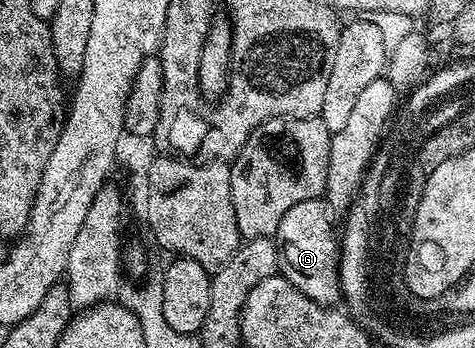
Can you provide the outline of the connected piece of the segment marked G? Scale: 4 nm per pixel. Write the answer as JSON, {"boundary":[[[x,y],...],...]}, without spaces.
{"boundary":[[[318,198],[299,202],[299,206],[291,206],[287,214],[283,214],[283,222],[279,222],[276,234],[277,267],[291,286],[295,286],[311,302],[333,306],[342,299],[340,266],[341,249],[339,232],[333,229],[334,217],[325,209],[324,199]]]}

